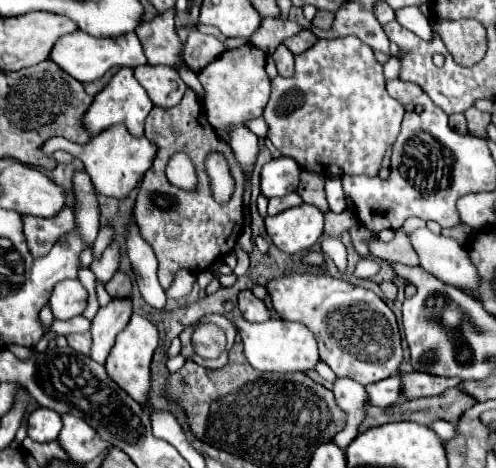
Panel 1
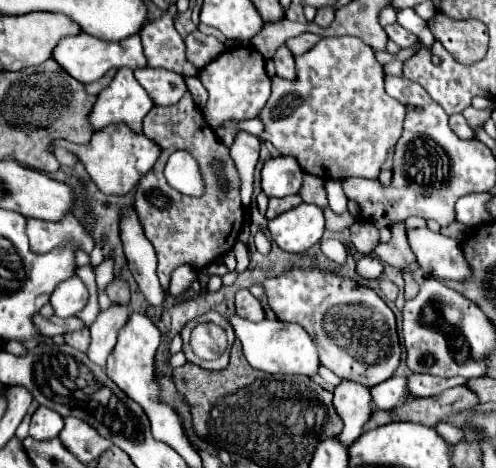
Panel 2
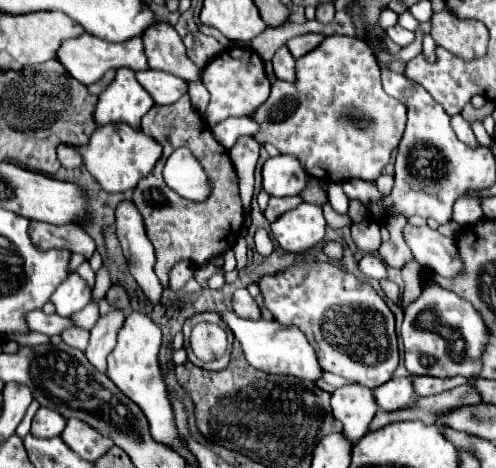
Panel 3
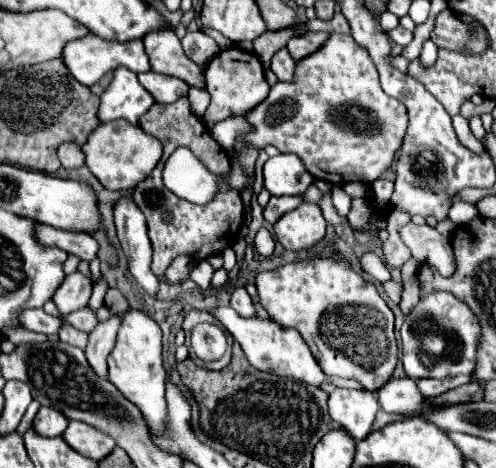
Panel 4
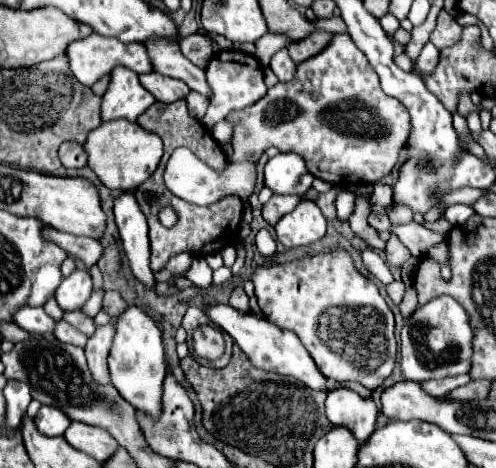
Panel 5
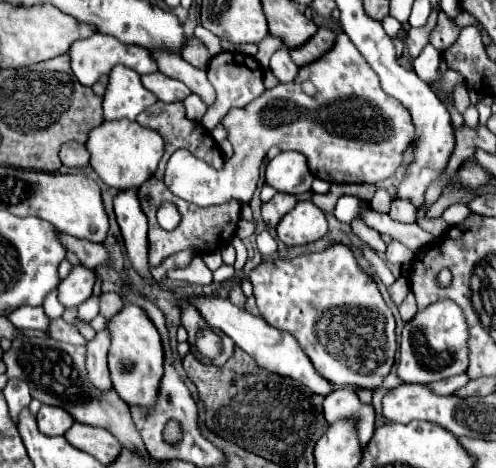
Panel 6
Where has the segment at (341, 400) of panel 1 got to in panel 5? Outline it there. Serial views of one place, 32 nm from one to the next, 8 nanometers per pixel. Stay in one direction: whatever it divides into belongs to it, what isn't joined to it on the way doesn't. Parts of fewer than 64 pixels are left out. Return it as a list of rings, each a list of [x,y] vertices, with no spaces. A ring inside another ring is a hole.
[[[336,388],[328,392],[326,412],[334,424],[350,428],[356,440],[364,442],[374,432],[378,406],[372,398],[364,398],[354,390]]]

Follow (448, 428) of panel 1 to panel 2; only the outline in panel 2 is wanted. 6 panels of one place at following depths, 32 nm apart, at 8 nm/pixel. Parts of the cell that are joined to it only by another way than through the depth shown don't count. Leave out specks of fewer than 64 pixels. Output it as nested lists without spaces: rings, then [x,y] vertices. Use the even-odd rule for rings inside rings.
[[[438,422],[434,428],[436,428],[436,432],[438,432],[446,442],[450,442],[450,444],[456,444],[458,440],[462,440],[462,432],[460,432],[456,426],[448,424],[448,422]]]

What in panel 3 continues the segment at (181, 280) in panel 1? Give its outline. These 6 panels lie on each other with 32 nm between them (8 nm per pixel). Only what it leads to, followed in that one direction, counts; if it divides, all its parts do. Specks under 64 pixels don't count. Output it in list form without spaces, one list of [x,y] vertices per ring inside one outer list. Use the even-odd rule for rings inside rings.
[[[184,260],[184,262],[176,264],[176,268],[172,268],[172,272],[170,272],[170,288],[172,288],[174,292],[178,292],[178,290],[182,290],[182,288],[186,286],[186,282],[192,280],[192,278],[194,278],[192,264],[188,264],[188,262]]]

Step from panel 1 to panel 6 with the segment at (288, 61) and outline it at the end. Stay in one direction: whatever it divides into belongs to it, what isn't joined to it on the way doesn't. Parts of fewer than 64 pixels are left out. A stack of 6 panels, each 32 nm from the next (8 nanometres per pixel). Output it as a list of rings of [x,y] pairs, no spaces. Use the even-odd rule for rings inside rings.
[[[286,46],[280,48],[280,50],[272,56],[272,60],[270,60],[270,70],[274,72],[274,76],[276,76],[280,82],[292,82],[292,80],[294,80],[298,66],[292,62]]]

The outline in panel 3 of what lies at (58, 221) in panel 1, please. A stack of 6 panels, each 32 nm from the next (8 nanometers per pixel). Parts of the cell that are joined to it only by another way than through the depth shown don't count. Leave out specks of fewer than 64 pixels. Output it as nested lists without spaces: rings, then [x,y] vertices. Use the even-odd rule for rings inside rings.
[[[30,220],[28,228],[30,240],[38,250],[52,250],[52,248],[68,248],[72,252],[80,252],[86,258],[92,256],[96,250],[94,240],[86,234],[86,230],[76,222],[70,224],[48,224],[40,220]]]

